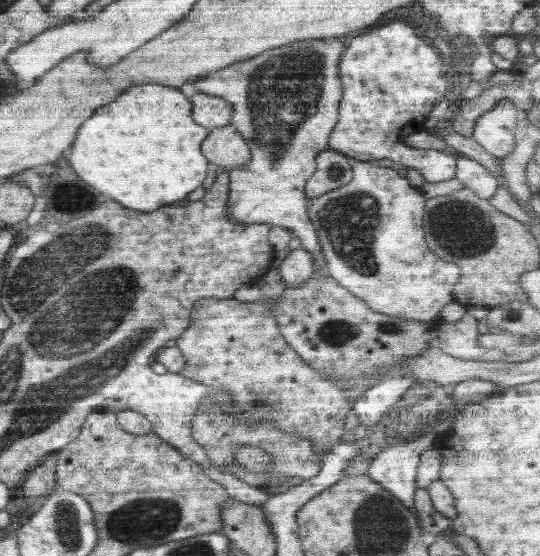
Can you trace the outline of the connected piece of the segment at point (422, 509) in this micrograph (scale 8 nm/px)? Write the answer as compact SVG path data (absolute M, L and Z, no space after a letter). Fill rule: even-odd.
M418 488L415 491L414 507L420 527L431 536L438 536L449 531L452 519L433 506L427 488Z

